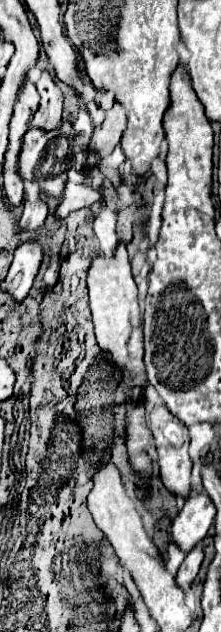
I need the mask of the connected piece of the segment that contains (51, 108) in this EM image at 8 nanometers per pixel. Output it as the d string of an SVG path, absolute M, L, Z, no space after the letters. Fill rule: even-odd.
M44 71L38 81L38 93L40 93L40 105L34 113L32 127L38 129L54 129L60 125L62 119L62 91L54 83L54 79Z

